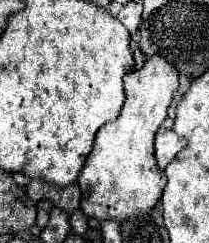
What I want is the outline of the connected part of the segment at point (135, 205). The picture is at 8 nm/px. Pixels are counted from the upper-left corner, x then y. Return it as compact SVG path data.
M146 55L144 65L140 69L134 69L124 75L124 91L126 91L124 107L116 121L106 123L98 129L92 151L86 157L86 163L78 175L78 185L82 191L80 207L86 217L96 217L98 221L104 221L104 219L124 221L150 211L158 203L162 189L166 185L166 177L158 169L154 159L154 135L166 119L166 109L172 103L176 89L178 89L178 71L162 55Z

